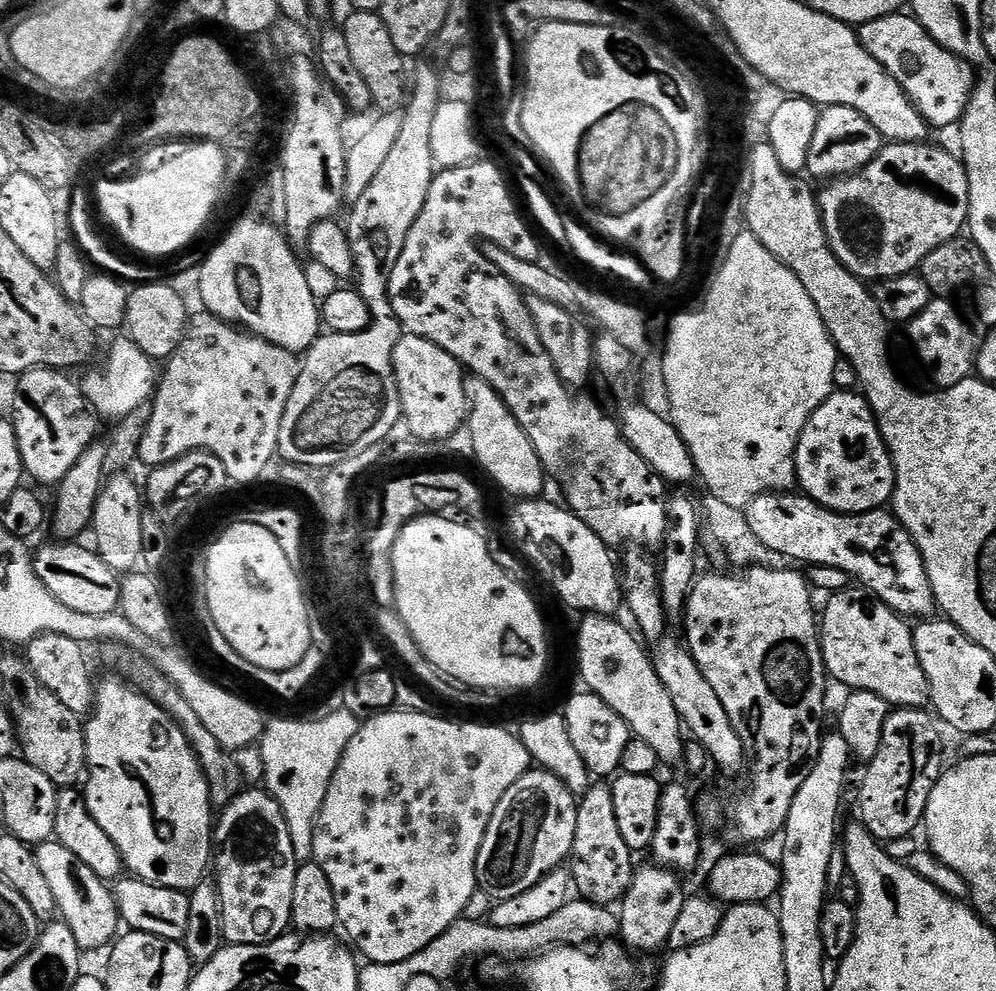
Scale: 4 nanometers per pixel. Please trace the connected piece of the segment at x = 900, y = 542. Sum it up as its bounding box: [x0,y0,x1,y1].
[746,491,937,618]

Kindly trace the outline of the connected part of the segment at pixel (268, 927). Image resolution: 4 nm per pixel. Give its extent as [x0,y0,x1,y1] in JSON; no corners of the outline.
[214,788,300,945]

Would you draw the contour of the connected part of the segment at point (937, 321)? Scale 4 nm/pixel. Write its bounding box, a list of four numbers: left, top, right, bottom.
[907,298,978,389]

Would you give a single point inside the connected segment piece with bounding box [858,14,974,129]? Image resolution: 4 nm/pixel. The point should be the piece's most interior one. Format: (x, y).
(940, 84)

